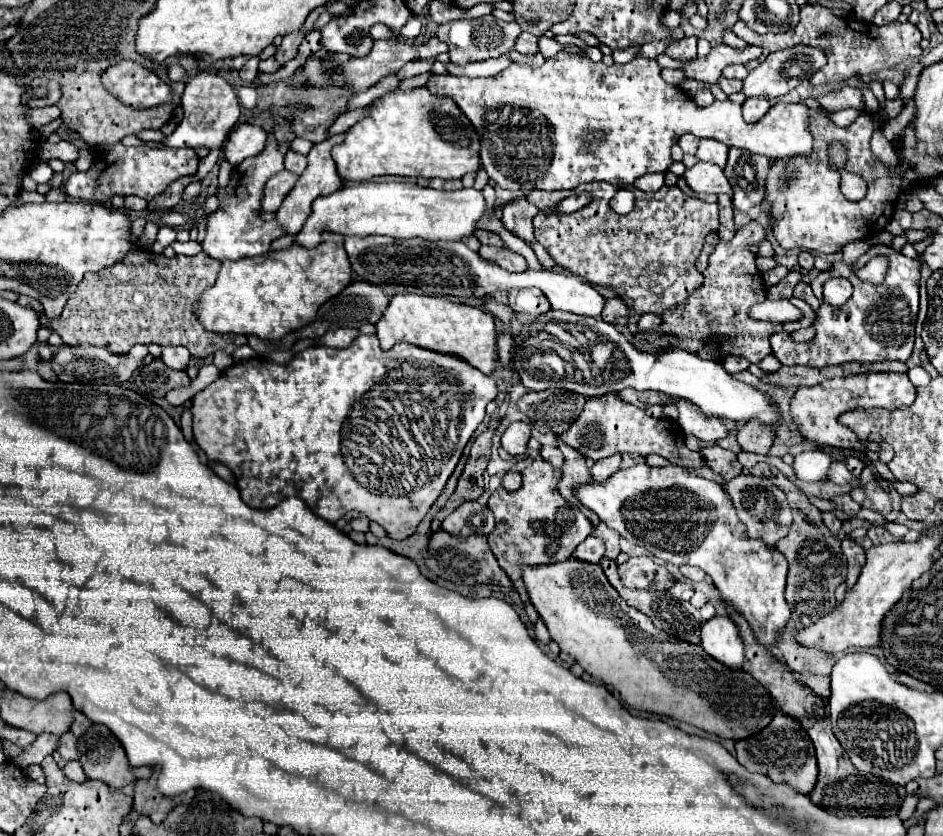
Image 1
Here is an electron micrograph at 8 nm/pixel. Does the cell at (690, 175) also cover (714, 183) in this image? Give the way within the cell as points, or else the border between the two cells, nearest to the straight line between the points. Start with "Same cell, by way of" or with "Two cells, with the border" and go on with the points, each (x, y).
Same cell, by way of (702, 177)

